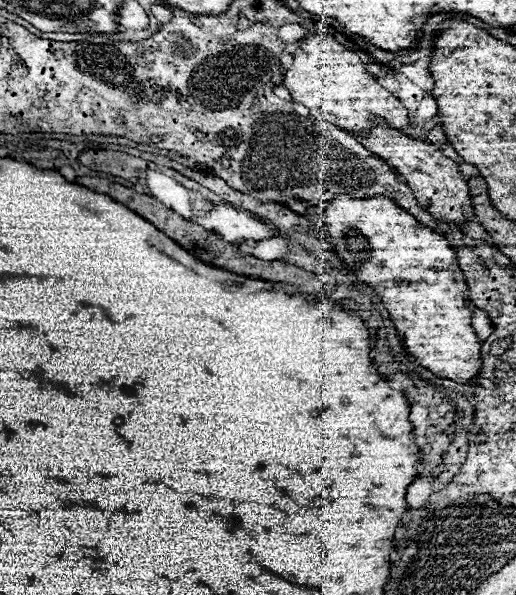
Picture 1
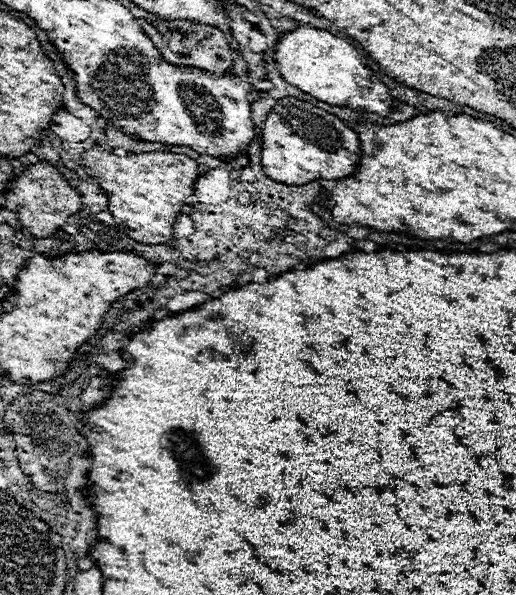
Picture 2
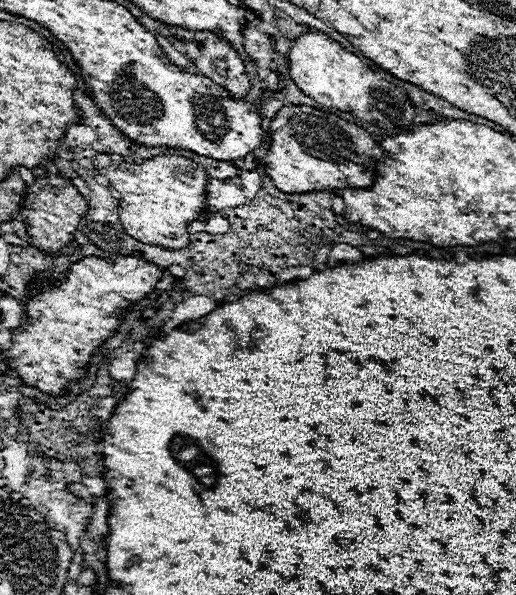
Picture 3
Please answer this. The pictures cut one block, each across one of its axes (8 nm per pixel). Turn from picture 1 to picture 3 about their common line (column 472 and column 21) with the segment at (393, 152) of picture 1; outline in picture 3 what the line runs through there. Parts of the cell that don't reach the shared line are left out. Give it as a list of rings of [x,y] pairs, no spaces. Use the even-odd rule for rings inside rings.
[[[52,174],[38,176],[34,184],[28,186],[28,194],[24,200],[24,210],[20,212],[22,220],[28,224],[30,238],[36,248],[42,252],[54,256],[58,254],[66,244],[74,240],[74,232],[78,222],[88,212],[88,202],[84,196],[76,190],[76,186],[66,178],[56,178]]]

